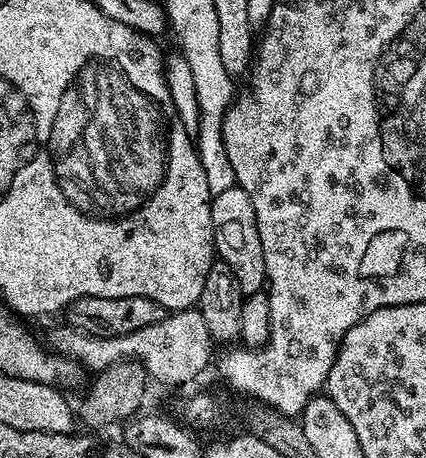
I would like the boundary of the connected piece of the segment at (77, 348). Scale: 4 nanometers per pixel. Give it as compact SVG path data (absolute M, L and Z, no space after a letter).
M197 309L170 312L157 325L145 325L145 329L137 329L137 333L125 333L121 337L93 337L86 335L84 331L75 330L74 327L60 325L52 333L51 343L50 346L58 354L74 359L88 372L98 373L109 369L114 363L134 361L147 370L154 382L156 379L157 382L168 383L171 387L197 378L213 363L213 340L209 328L205 326L205 317L201 317Z

